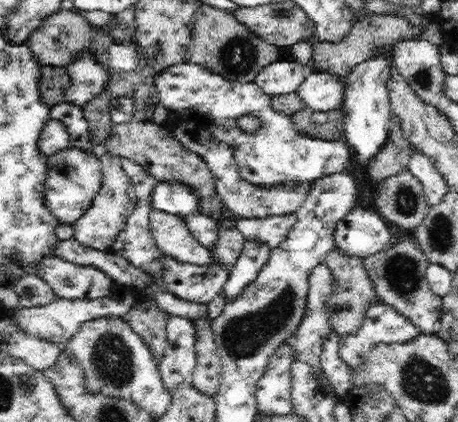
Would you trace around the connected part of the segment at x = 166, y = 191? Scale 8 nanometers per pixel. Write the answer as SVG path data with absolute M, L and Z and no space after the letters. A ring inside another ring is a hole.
M175 181L157 182L152 191L152 206L155 209L180 218L195 212L202 213L199 200L188 185Z

